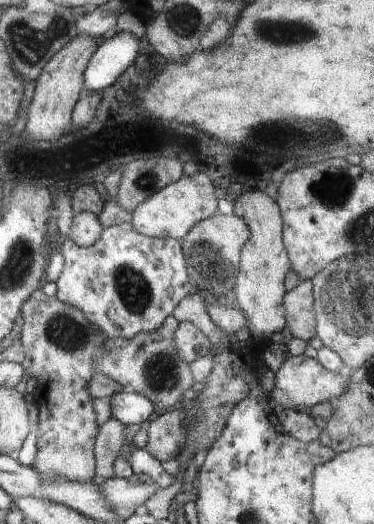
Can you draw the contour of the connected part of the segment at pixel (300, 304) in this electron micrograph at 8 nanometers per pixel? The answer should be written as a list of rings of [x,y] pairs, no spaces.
[[[309,279],[302,280],[295,289],[289,290],[284,298],[285,306],[287,307],[289,330],[293,337],[303,339],[306,343],[309,343],[309,340],[315,336],[316,314],[313,314],[314,296],[311,296],[311,286],[315,286],[315,284],[311,284]]]

